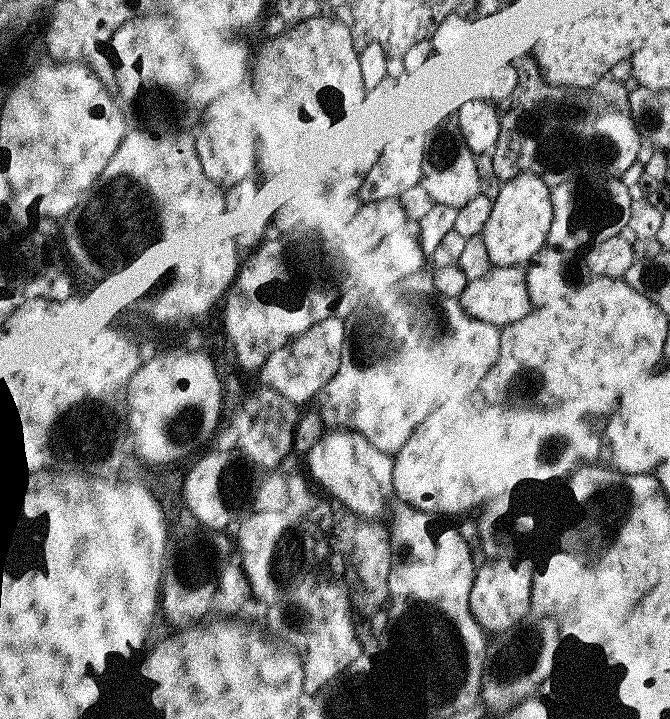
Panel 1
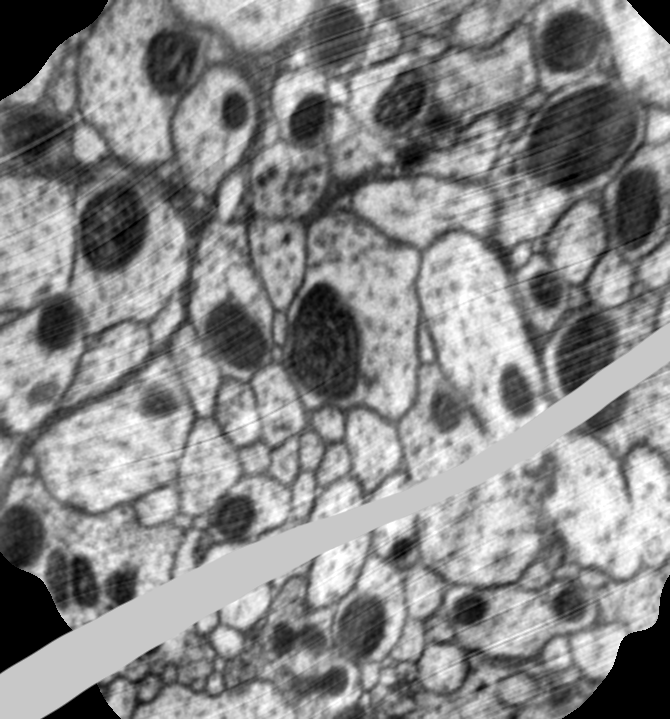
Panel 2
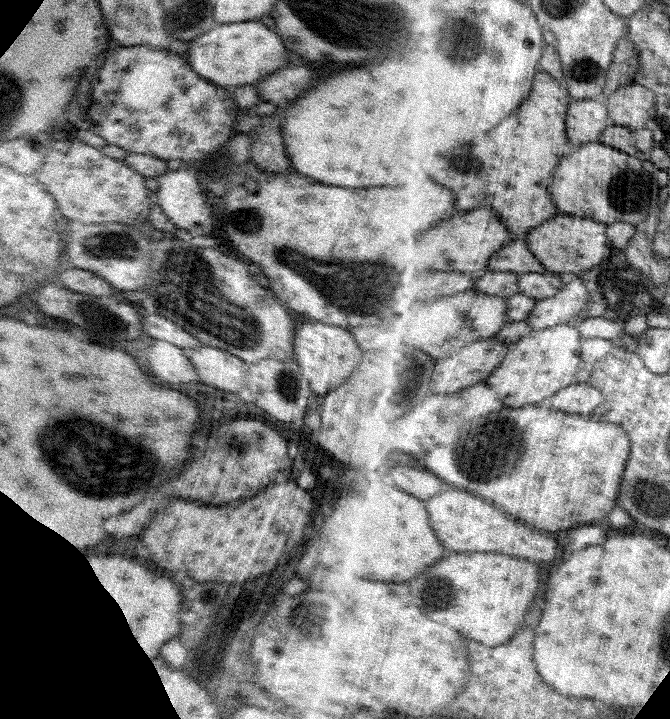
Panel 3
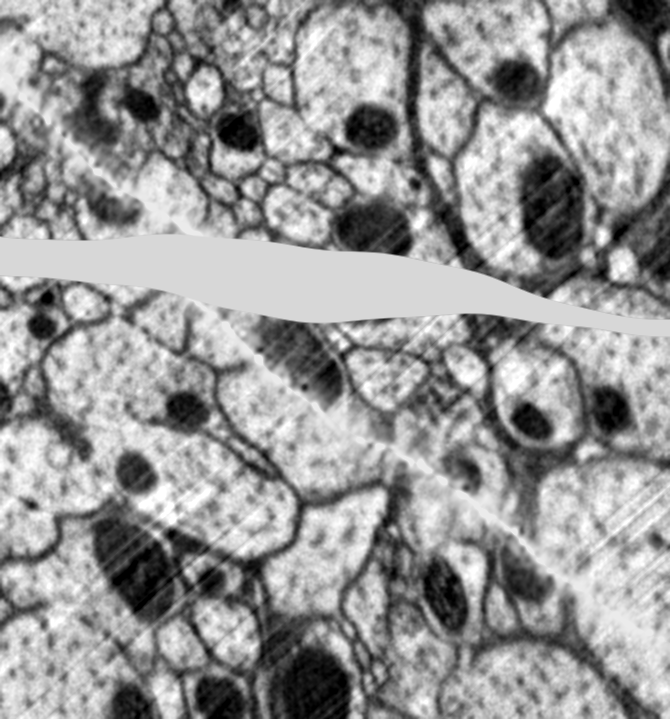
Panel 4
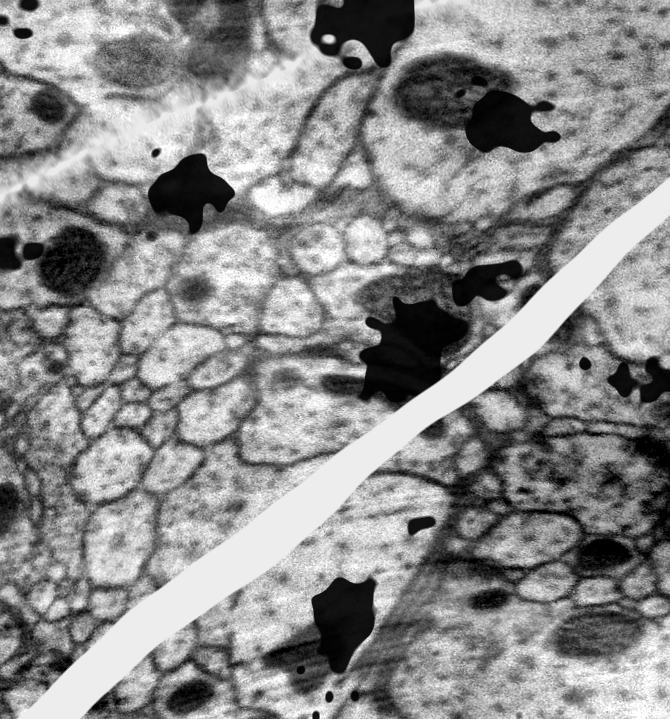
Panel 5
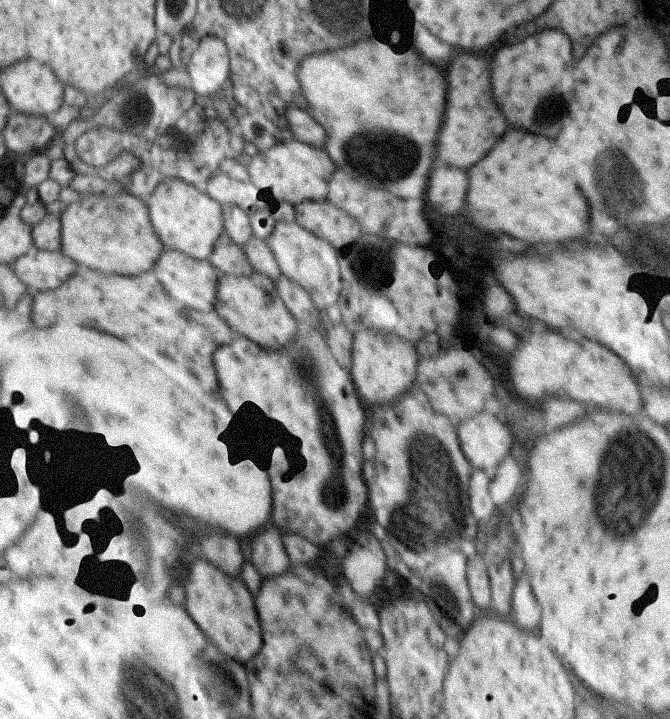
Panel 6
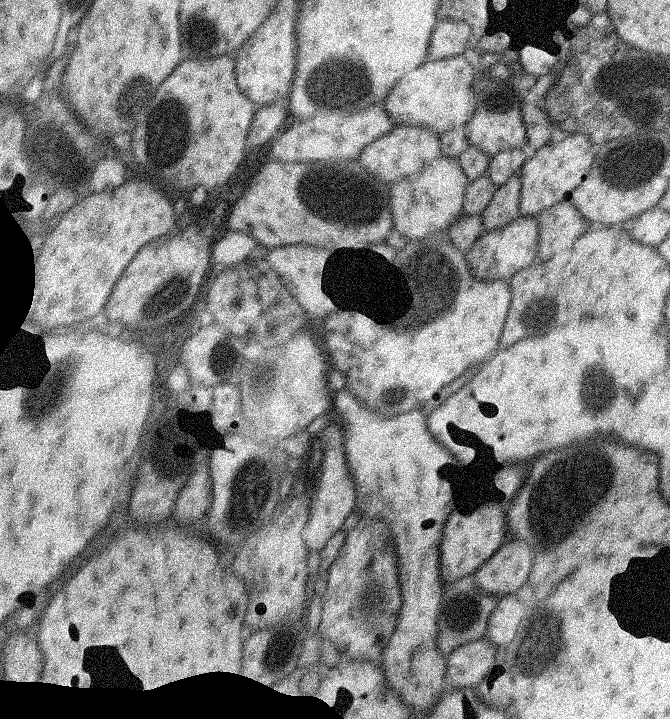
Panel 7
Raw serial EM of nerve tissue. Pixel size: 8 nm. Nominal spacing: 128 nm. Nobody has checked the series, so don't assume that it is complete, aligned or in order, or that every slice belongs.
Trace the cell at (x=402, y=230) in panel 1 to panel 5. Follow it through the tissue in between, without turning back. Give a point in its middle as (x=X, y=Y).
(x=177, y=352)

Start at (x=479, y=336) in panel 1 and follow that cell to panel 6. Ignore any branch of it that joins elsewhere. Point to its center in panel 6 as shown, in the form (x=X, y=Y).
(x=313, y=452)

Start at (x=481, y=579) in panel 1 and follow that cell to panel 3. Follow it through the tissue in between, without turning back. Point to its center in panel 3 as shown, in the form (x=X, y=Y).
(x=233, y=55)

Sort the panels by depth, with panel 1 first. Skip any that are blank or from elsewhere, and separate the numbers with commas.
1, 2, 4, 7, 3, 6, 5

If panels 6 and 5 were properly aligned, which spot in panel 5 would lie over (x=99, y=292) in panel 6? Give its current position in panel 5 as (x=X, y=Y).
(x=172, y=559)

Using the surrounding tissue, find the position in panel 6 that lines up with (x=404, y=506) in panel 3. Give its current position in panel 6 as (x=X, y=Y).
(x=481, y=187)

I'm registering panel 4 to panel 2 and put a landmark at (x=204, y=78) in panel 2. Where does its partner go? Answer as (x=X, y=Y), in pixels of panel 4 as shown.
(x=570, y=427)

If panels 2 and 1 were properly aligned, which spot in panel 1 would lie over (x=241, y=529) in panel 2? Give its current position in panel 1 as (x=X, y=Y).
(x=461, y=154)

